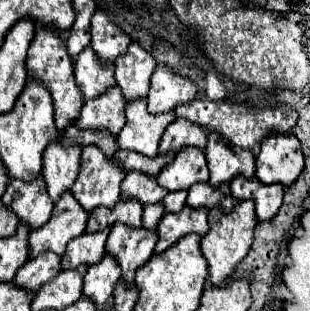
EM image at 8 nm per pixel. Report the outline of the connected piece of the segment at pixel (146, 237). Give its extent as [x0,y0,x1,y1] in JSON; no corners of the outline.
[107,223,157,285]

